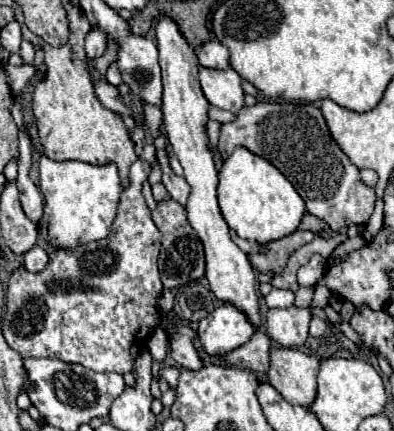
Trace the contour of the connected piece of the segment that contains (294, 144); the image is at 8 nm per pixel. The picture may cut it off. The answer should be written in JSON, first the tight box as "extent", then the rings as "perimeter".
{"extent":[218,102,376,232],"perimeter":[[[258,102],[252,108],[244,106],[234,122],[222,124],[218,150],[222,158],[228,158],[236,146],[244,146],[274,164],[294,184],[306,202],[306,210],[324,220],[334,232],[370,222],[376,192],[360,180],[360,170],[332,140],[316,104]]]}

